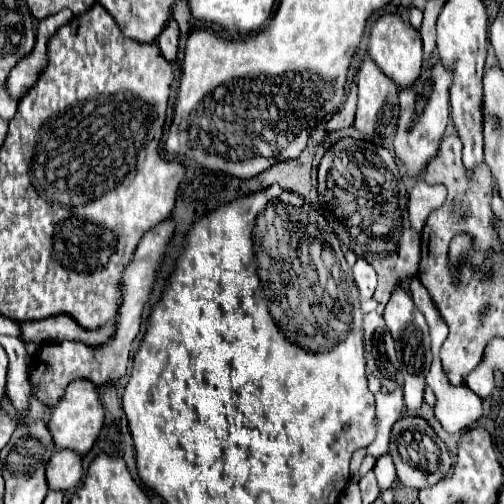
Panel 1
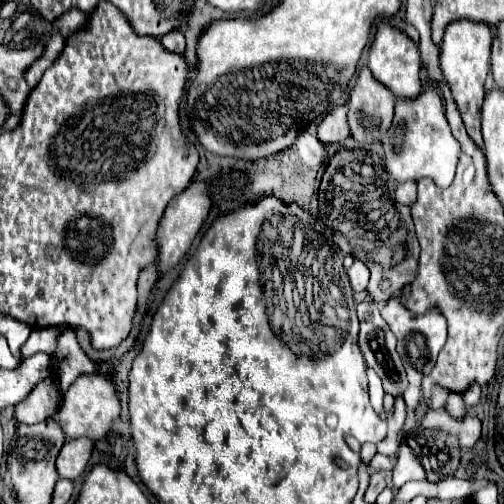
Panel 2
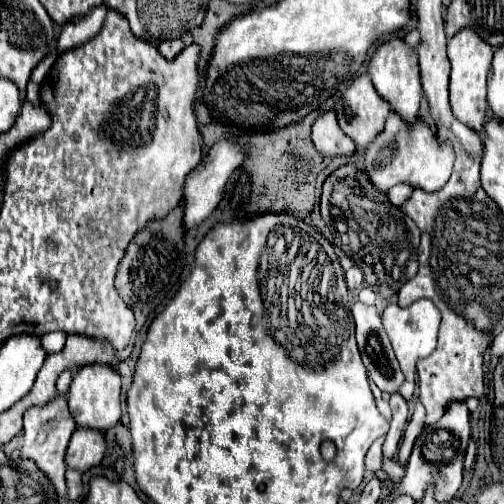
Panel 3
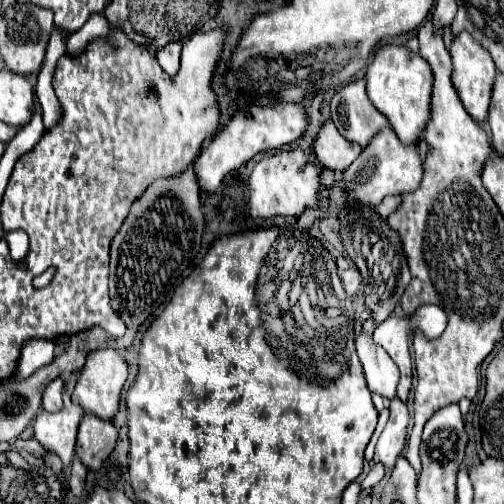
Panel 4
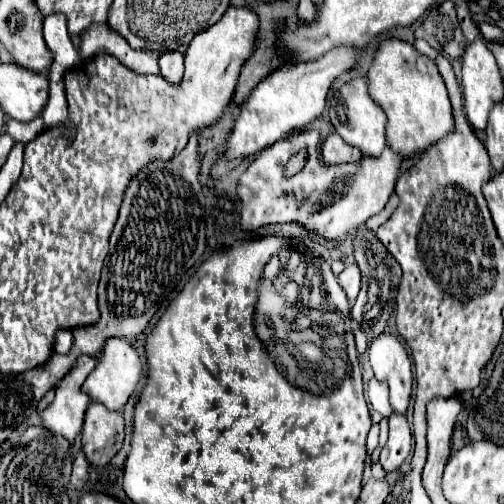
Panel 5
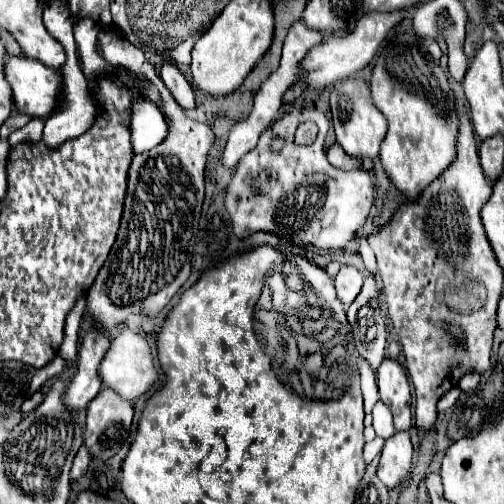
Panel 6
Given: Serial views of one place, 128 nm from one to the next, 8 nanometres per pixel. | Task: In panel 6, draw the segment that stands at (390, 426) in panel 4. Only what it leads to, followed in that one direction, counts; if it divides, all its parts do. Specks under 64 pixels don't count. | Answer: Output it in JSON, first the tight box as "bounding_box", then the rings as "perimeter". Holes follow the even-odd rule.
{"bounding_box":[378,432,412,488],"perimeter":[[[396,432],[386,440],[380,460],[378,460],[378,478],[388,488],[400,488],[412,470],[412,442],[408,432]]]}

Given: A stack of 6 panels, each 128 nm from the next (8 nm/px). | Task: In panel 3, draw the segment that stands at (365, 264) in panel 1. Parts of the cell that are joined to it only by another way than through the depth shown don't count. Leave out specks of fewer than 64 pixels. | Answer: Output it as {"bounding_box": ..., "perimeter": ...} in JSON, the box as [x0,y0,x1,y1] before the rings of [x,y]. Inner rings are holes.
{"bounding_box":[344,266,364,290],"perimeter":[[[352,266],[352,268],[344,274],[344,278],[346,278],[346,284],[348,284],[350,290],[358,290],[358,288],[364,286],[364,272],[362,272],[358,266]]]}

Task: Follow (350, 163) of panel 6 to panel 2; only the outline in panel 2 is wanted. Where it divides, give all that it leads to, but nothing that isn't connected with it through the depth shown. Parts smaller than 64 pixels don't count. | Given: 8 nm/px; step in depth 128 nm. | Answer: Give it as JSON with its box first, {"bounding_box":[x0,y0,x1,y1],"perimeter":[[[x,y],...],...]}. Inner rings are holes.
{"bounding_box":[318,104,350,144],"perimeter":[[[348,104],[332,110],[318,126],[318,138],[324,144],[332,144],[332,142],[344,142],[350,134],[348,128]]]}

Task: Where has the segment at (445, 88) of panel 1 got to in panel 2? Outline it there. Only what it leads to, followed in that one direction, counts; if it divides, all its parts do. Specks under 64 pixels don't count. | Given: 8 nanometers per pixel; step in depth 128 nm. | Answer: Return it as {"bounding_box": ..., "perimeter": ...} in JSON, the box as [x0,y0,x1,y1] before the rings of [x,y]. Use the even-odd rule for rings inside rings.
{"bounding_box":[382,84,460,188],"perimeter":[[[428,84],[416,98],[398,98],[394,122],[382,138],[386,152],[386,170],[396,182],[418,182],[420,178],[432,178],[440,188],[448,188],[456,174],[460,158],[460,144],[450,134],[450,126],[444,112],[444,102],[436,84]]]}

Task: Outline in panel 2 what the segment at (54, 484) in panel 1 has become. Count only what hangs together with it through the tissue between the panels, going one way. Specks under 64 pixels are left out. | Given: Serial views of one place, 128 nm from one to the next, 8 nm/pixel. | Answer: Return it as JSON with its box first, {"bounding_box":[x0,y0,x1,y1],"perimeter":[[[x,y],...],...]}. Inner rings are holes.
{"bounding_box":[56,438,94,480],"perimeter":[[[86,438],[66,440],[58,454],[58,460],[56,460],[58,476],[66,478],[66,480],[78,480],[86,470],[86,464],[92,454],[92,446],[94,444]]]}

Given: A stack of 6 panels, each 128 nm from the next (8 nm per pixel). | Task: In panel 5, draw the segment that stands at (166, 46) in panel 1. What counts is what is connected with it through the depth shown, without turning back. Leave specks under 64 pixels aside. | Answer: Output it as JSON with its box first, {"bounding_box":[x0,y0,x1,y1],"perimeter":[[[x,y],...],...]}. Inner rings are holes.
{"bounding_box":[160,50,184,84],"perimeter":[[[174,50],[174,52],[162,52],[160,54],[160,74],[170,82],[170,84],[178,84],[182,80],[182,72],[184,72],[184,56]]]}

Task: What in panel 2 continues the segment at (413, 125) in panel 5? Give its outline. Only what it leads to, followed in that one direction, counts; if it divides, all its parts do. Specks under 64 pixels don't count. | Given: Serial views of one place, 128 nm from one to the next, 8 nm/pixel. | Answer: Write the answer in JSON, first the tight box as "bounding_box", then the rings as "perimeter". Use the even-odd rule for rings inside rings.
{"bounding_box":[368,24,422,98],"perimeter":[[[378,24],[374,42],[370,46],[370,58],[368,58],[368,68],[372,70],[374,78],[382,82],[384,86],[392,88],[392,94],[396,98],[414,98],[422,90],[422,60],[420,60],[420,50],[414,40],[410,40],[404,32],[390,24]]]}

